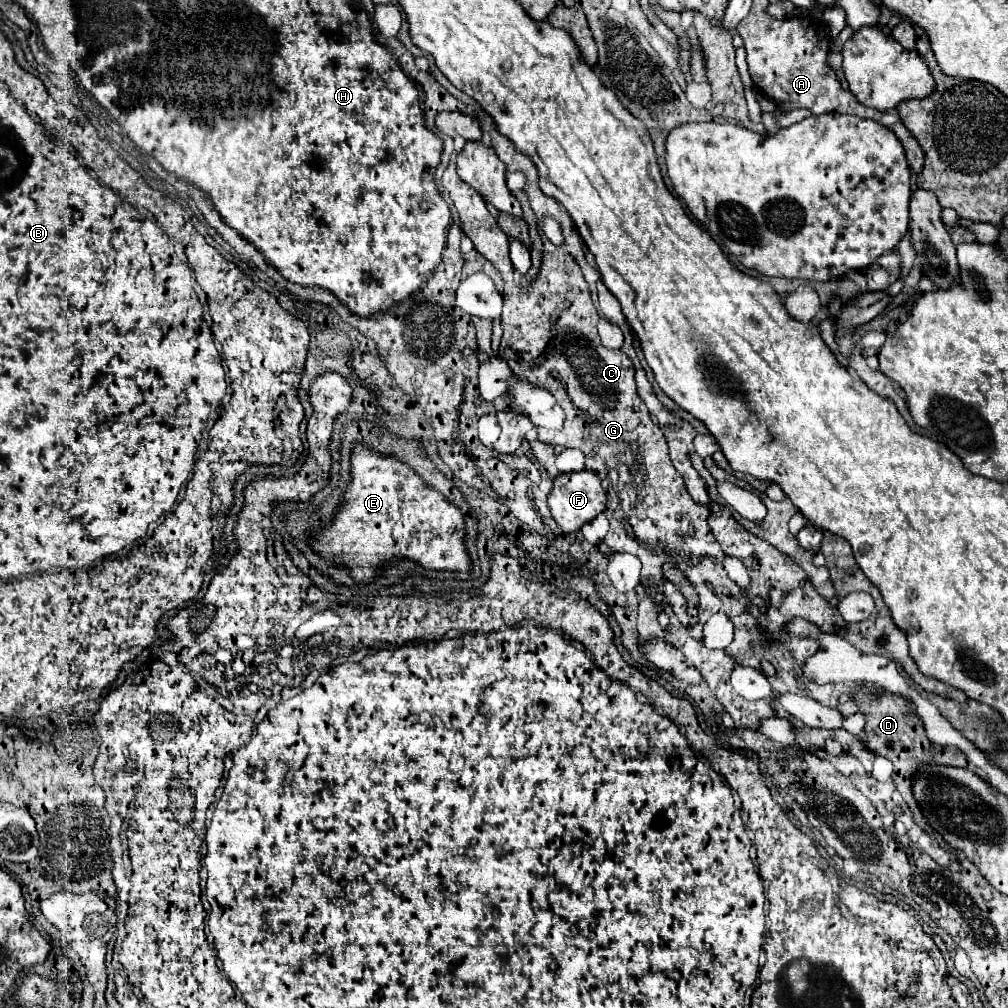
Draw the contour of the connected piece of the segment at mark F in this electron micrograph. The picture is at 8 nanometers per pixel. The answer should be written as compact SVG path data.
M590 470L560 474L554 480L554 488L548 496L548 506L550 506L552 518L558 522L558 526L564 532L576 532L586 522L592 522L592 518L596 518L598 514L602 514L606 510L606 492L602 488L600 478L596 478L596 474Z

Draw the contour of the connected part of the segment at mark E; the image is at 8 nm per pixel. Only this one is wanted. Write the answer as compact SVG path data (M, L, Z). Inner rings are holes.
M354 446L352 482L344 492L344 508L338 512L332 526L316 528L316 542L312 544L312 548L332 558L336 564L348 566L356 582L370 582L374 576L380 574L378 568L396 556L406 556L410 560L416 560L418 564L430 570L468 572L470 558L462 540L464 540L464 518L456 506L448 504L442 494L426 486L422 478L406 464L394 458L382 458L380 454L370 452L364 446Z

